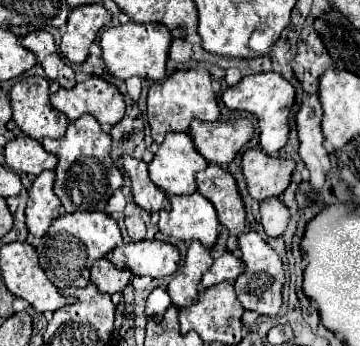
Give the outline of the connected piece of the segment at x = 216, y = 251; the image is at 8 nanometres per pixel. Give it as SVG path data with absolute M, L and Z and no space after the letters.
M220 228L218 230L218 240L216 244L210 248L210 254L214 258L214 264L210 266L210 270L202 276L202 286L210 288L218 282L234 282L234 278L244 270L244 264L240 262L240 258L236 258L234 254L230 254L228 250L224 250L224 242L228 238L228 230Z

